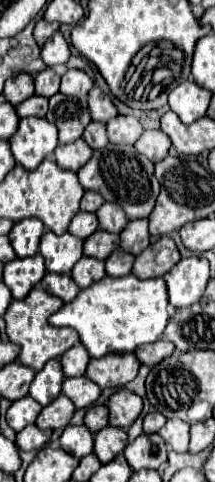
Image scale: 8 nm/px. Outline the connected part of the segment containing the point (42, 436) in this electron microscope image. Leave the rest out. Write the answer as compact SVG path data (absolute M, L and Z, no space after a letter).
M28 425L18 433L16 445L18 445L18 449L24 449L24 451L34 451L34 449L38 451L50 441L50 435L52 435L52 431L42 431L36 425Z

